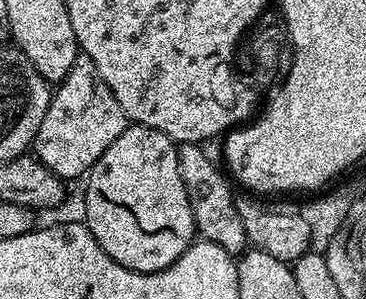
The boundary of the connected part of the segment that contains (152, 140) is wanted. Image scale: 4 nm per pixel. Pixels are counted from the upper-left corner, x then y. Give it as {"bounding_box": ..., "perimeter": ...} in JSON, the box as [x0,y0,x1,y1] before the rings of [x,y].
{"bounding_box":[84,123,197,272],"perimeter":[[[129,123],[110,146],[106,154],[94,162],[86,177],[84,188],[84,216],[90,234],[122,266],[131,272],[161,272],[181,256],[194,243],[197,235],[194,214],[190,210],[190,198],[186,198],[186,186],[178,166],[178,144],[162,130],[150,126]]]}

